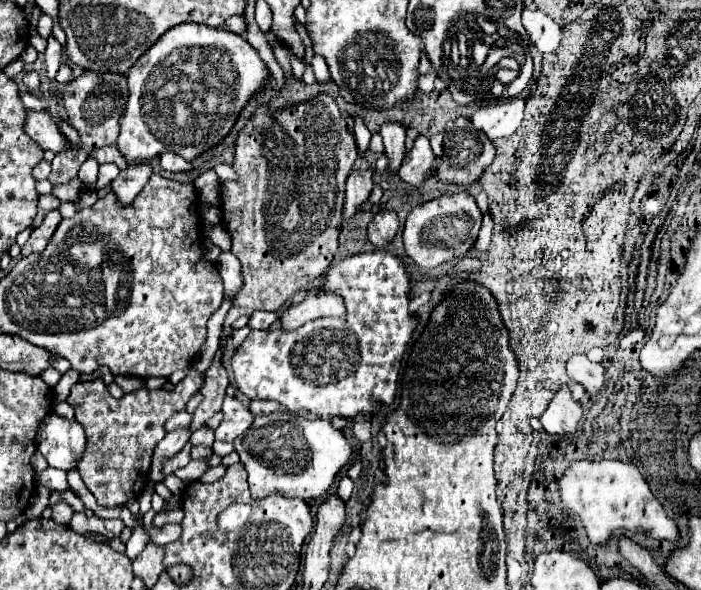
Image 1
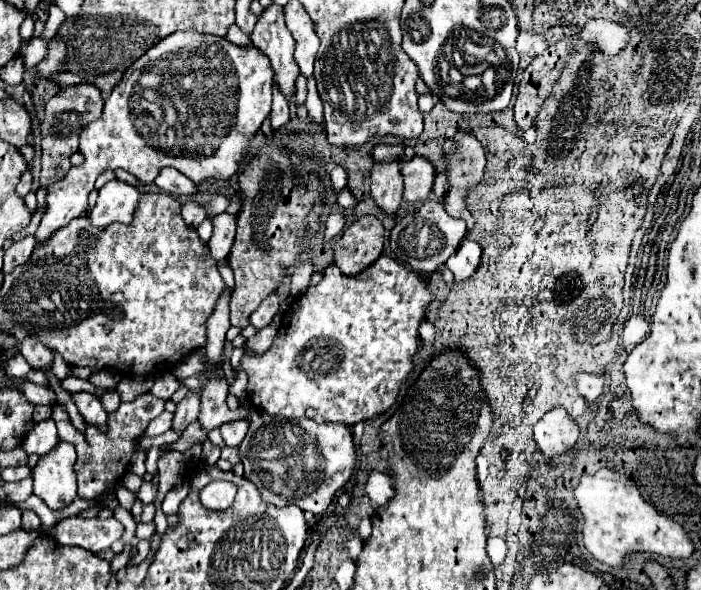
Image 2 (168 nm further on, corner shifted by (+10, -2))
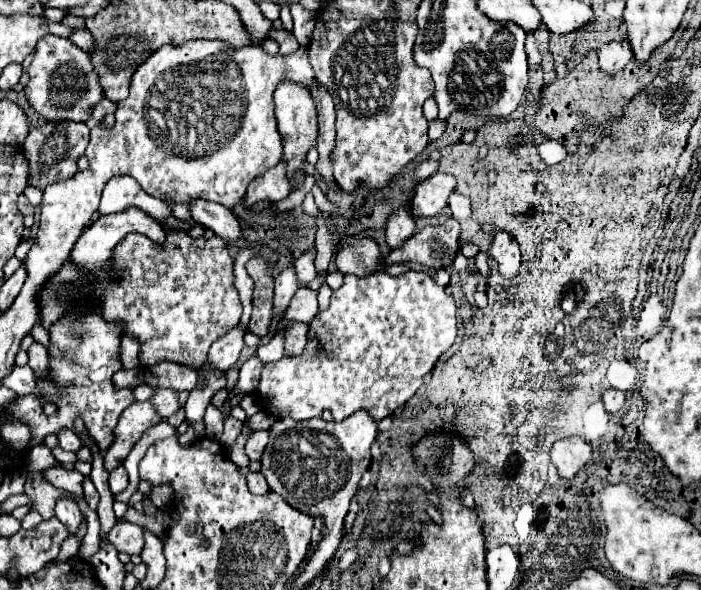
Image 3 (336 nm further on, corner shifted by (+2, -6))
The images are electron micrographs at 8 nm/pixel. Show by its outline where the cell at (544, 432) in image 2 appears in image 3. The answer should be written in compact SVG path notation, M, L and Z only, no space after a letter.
M566 438L552 446L552 464L558 468L564 480L572 480L578 476L580 468L592 458L592 446L582 438Z

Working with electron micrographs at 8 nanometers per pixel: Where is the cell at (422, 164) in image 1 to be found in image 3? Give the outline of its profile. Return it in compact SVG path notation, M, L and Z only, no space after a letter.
M438 172L428 180L418 182L416 196L412 200L412 214L414 216L438 216L446 204L448 196L454 192L456 178Z

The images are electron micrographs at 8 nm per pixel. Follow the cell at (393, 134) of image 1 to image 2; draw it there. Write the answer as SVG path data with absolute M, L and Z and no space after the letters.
M400 160L374 162L370 196L386 214L396 214L402 204L402 174Z

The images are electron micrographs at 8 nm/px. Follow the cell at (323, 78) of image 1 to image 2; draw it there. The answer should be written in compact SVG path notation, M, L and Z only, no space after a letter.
M314 76L308 78L308 94L306 94L306 108L308 108L308 116L314 120L314 122L322 122L322 100L318 96L318 90L316 90L316 80Z

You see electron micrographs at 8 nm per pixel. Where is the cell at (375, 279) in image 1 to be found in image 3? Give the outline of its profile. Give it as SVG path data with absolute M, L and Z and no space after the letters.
M410 270L402 276L390 276L386 272L374 272L372 276L366 276L366 278L358 278L358 276L344 276L344 286L334 290L332 292L332 302L328 306L328 310L324 312L318 312L314 316L314 320L310 322L310 334L308 334L308 344L306 344L306 350L302 352L302 356L296 356L296 358L282 358L274 364L266 364L262 368L262 376L260 376L260 386L258 386L258 394L260 398L264 398L264 406L268 408L268 412L276 418L294 418L294 420L308 420L308 418L314 418L314 416L320 416L322 410L330 410L334 420L340 422L344 418L348 418L350 414L354 414L356 410L368 410L370 416L374 420L382 420L386 416L390 416L394 410L398 410L400 406L404 406L414 394L416 390L424 384L424 376L434 368L434 364L440 360L440 356L454 344L454 338L456 338L456 304L452 300L452 296L446 292L446 288L438 286L428 274L424 272L416 272L416 270Z

